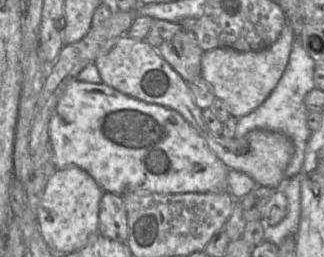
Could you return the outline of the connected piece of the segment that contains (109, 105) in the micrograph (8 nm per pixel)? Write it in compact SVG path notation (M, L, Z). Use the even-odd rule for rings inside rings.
M72 79L66 85L49 121L49 144L56 169L77 166L90 174L104 192L118 195L126 193L205 193L226 191L228 167L211 151L206 141L182 117L180 113L162 105L146 103L125 95L105 83L89 83Z

